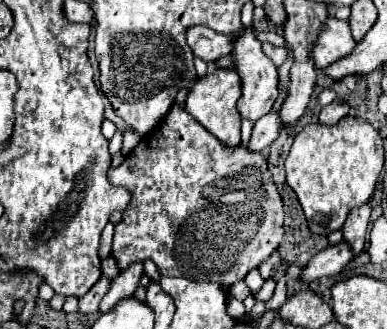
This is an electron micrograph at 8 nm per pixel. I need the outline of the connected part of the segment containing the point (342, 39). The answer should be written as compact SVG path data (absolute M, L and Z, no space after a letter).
M330 17L326 23L326 29L322 29L318 43L314 47L314 61L320 71L336 63L338 59L350 55L356 47L356 41L352 37L348 21L340 21L336 17Z

